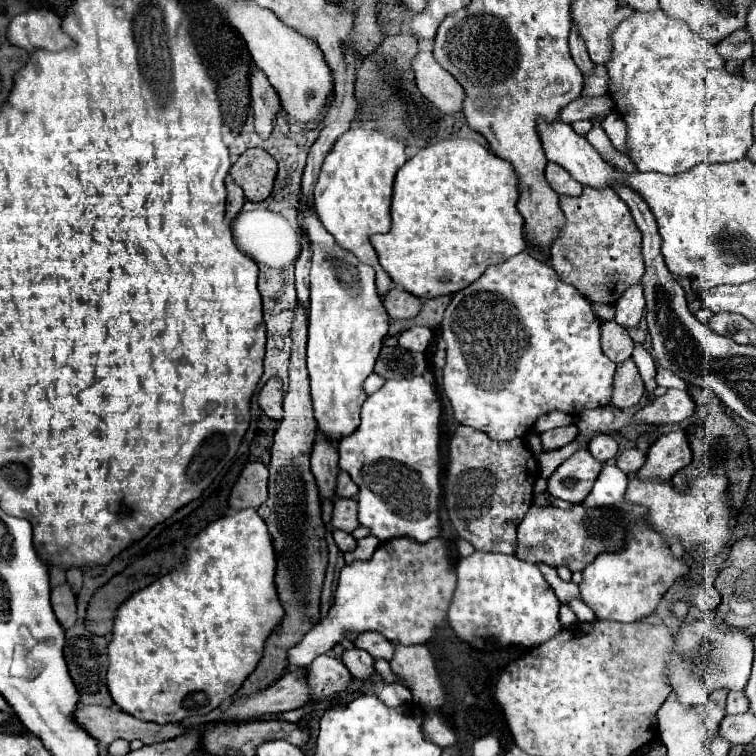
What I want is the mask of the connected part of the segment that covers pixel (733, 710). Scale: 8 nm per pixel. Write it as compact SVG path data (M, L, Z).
M729 692L727 694L727 706L725 706L727 714L743 714L747 710L749 710L749 700L743 692Z

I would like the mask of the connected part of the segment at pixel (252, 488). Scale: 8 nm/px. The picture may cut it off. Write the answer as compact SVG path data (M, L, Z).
M253 462L243 468L237 484L231 490L229 506L233 510L259 508L267 500L267 468L261 462Z

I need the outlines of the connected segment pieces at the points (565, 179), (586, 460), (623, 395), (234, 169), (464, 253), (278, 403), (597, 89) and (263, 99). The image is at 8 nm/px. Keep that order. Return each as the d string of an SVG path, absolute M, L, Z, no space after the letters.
M547 164L547 168L545 168L545 176L547 176L547 182L551 184L551 188L557 192L557 194L567 194L567 196L579 196L581 194L581 190L583 190L583 186L575 180L575 178L571 178L571 174L565 170L565 168L561 168L561 166L557 166L557 164Z
M583 446L573 456L569 456L549 478L549 492L571 504L581 504L591 492L603 464L589 456L589 450Z
M627 358L625 362L617 364L615 390L613 390L611 404L615 408L621 408L621 410L631 408L631 406L639 404L643 392L645 392L643 380L641 380L641 374L639 374L633 358Z
M249 148L231 166L229 174L243 188L247 200L263 202L273 190L277 162L269 152L261 148Z
M441 140L419 150L411 160L405 162L405 166L401 166L393 186L391 232L375 234L371 244L377 250L379 264L399 288L415 294L417 298L455 294L473 284L487 270L487 266L501 264L527 250L527 242L523 238L523 218L519 218L517 200L519 176L507 160L495 156L475 140Z
M271 378L261 394L259 394L259 406L263 408L263 412L273 418L273 420L281 420L283 418L283 384L281 378Z
M595 66L593 70L593 76L587 80L585 88L583 88L583 94L585 96L603 96L609 88L609 74L607 74L607 68L605 66Z
M255 70L251 76L251 104L255 116L255 132L261 138L269 138L273 132L273 120L281 110L281 102L263 70Z

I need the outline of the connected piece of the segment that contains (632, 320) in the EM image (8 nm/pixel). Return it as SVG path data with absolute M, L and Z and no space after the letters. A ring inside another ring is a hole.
M631 286L615 304L615 322L627 330L639 326L639 322L643 318L643 308L645 308L643 288Z

